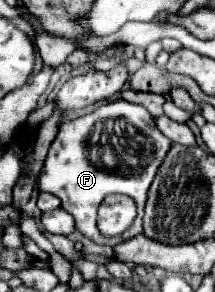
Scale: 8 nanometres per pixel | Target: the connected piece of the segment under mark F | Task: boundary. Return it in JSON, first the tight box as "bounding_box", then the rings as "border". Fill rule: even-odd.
{"bounding_box":[37,100,171,246],"border":[[[115,100],[95,108],[91,114],[61,122],[59,134],[49,146],[43,170],[37,180],[39,192],[49,192],[61,200],[63,210],[75,218],[75,230],[97,244],[115,246],[143,232],[141,218],[147,190],[155,178],[155,170],[163,162],[171,140],[155,126],[155,118],[139,104]],[[107,194],[127,194],[137,204],[137,218],[119,236],[103,236],[97,228],[97,210]]]}

